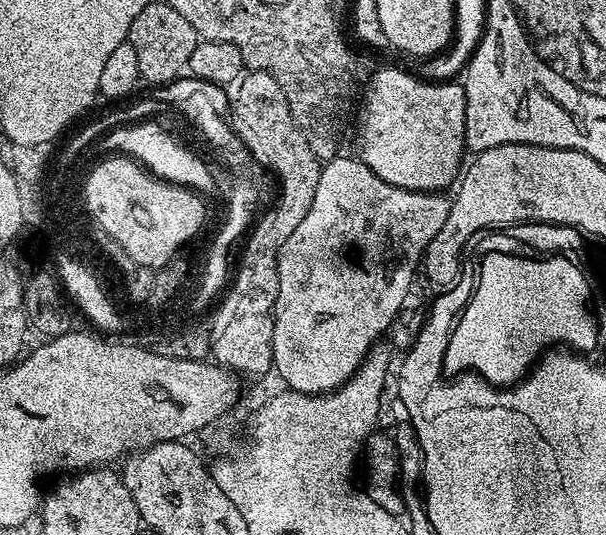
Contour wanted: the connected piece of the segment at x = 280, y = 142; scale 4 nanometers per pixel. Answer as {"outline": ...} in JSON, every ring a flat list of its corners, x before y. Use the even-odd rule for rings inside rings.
{"outline":[[247,70,233,91,234,100,230,99,228,103,230,123,258,164,282,182,282,223,300,225,304,213,311,208,311,195,316,194,314,186,322,163,316,153,312,153,304,133,296,125,286,91,272,73]]}

